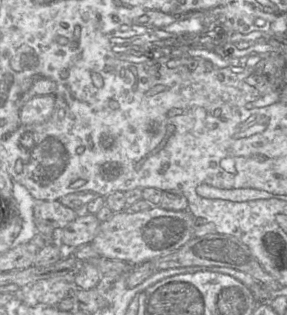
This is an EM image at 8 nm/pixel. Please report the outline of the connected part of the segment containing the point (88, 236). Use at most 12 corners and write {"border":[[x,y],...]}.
{"border":[[94,214],[79,216],[54,229],[53,242],[78,247],[90,244],[100,221]]}

